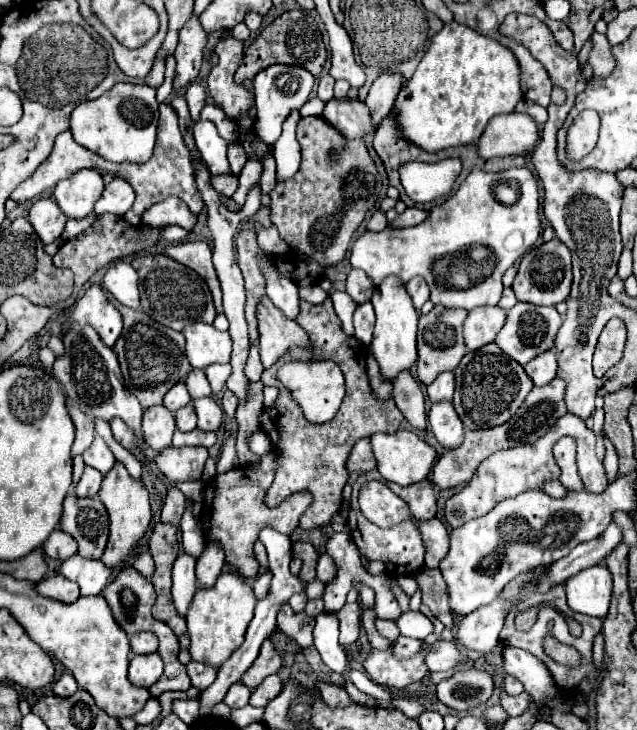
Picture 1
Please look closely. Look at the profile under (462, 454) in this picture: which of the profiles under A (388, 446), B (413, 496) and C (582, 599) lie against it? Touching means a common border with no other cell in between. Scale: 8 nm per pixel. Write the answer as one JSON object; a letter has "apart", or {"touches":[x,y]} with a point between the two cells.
{"A":{"touches":[432,467]},"B":{"touches":[432,484]},"C":"apart"}

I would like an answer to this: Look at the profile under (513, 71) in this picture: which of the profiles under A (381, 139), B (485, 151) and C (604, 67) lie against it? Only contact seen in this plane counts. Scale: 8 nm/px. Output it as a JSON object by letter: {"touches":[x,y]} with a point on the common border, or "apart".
{"A":{"touches":[404,134]},"B":{"touches":[488,123]},"C":"apart"}

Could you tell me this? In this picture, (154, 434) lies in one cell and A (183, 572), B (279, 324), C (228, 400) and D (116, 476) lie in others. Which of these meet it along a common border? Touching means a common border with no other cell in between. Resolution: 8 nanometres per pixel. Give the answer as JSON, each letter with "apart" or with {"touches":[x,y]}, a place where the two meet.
{"A":"apart","B":"apart","C":"apart","D":"apart"}

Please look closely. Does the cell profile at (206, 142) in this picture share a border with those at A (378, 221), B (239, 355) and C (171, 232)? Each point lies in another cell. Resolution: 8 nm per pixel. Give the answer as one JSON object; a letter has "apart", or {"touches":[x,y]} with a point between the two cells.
{"A":"apart","B":{"touches":[206,166]},"C":"apart"}

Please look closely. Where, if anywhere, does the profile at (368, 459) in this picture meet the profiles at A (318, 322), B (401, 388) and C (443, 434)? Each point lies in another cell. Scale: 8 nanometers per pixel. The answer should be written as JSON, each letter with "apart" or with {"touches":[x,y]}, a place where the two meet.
{"A":{"touches":[350,451]},"B":"apart","C":"apart"}

